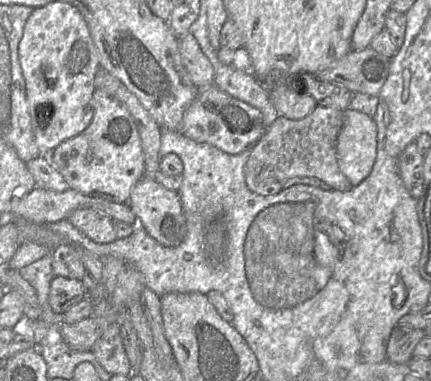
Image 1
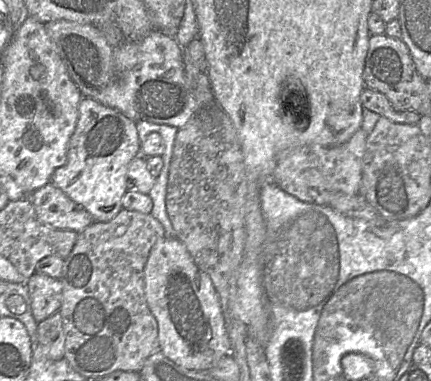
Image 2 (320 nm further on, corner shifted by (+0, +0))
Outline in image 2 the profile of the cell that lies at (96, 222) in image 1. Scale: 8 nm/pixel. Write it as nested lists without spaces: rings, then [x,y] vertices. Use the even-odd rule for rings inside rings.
[[[51,182],[28,197],[38,221],[49,227],[81,233],[94,222],[82,205],[75,203]]]

